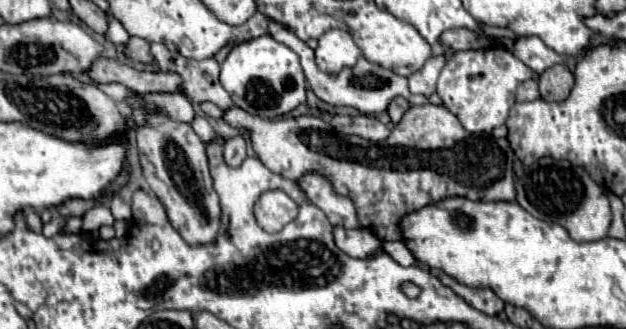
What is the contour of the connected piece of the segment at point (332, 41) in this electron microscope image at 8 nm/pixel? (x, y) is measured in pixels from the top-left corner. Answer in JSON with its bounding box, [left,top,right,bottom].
[315,30,361,72]

